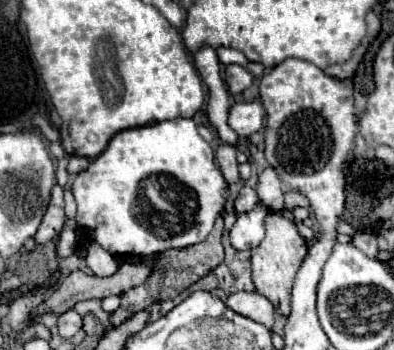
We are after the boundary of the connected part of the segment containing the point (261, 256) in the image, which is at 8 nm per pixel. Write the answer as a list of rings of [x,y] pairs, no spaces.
[[[289,211],[283,215],[269,213],[265,219],[265,227],[267,227],[265,239],[261,241],[259,247],[255,247],[251,251],[251,275],[253,275],[255,291],[261,293],[263,297],[267,297],[273,303],[277,313],[287,317],[291,313],[289,301],[291,301],[293,279],[295,279],[297,269],[301,267],[301,261],[307,257],[307,243],[299,235]]]

